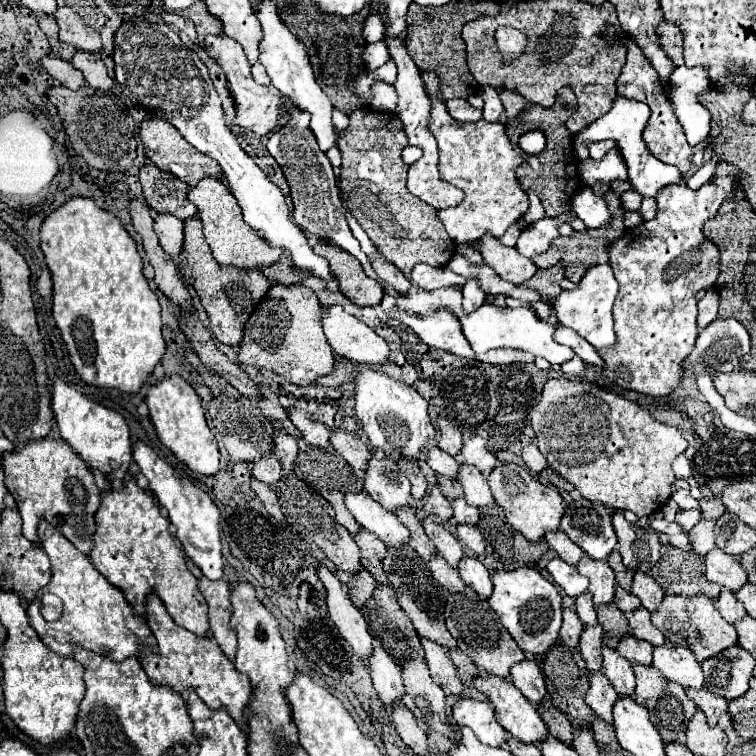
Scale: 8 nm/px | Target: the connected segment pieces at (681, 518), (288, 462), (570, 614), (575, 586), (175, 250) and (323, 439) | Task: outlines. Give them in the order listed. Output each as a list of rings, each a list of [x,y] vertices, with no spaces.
[[[680,510],[680,512],[676,514],[676,522],[682,526],[684,532],[690,532],[692,526],[694,526],[700,518],[702,518],[702,516],[700,516],[700,510]]]
[[[278,432],[276,434],[276,442],[274,442],[274,454],[282,464],[284,474],[292,472],[292,466],[296,462],[296,454],[298,454],[298,442],[294,436]]]
[[[566,608],[564,610],[564,622],[562,622],[562,630],[560,630],[560,640],[562,640],[562,646],[574,650],[578,648],[580,644],[580,634],[582,634],[584,626],[580,622],[580,618],[576,616],[574,610]]]
[[[554,558],[548,562],[548,572],[554,578],[554,582],[572,598],[578,598],[588,590],[588,578],[580,576],[576,566],[570,566],[560,558]]]
[[[164,214],[164,216],[158,216],[158,220],[154,222],[154,230],[166,254],[170,254],[172,258],[178,258],[184,246],[184,222],[172,214]]]
[[[292,410],[288,416],[294,422],[294,426],[302,432],[306,444],[312,444],[312,446],[318,446],[318,448],[330,448],[332,446],[330,444],[332,434],[322,422],[316,422],[316,420],[312,420],[310,414],[298,412],[298,410]]]

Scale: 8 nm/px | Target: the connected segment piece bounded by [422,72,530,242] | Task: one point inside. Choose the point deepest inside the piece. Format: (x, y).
(477, 157)

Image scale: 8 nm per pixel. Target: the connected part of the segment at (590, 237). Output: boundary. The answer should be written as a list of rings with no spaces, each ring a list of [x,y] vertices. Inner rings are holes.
[[[614,190],[608,192],[606,202],[608,202],[612,214],[616,214],[616,218],[612,218],[612,226],[606,226],[606,228],[602,228],[602,230],[592,230],[592,228],[590,228],[590,230],[586,230],[586,232],[574,232],[572,236],[558,236],[556,242],[552,242],[550,250],[544,252],[544,254],[538,254],[536,258],[532,258],[532,262],[534,262],[538,268],[550,268],[550,266],[554,266],[556,262],[562,260],[562,262],[564,262],[564,270],[566,270],[564,274],[566,274],[566,278],[568,278],[570,282],[580,282],[582,276],[588,272],[590,266],[608,262],[606,242],[608,242],[610,238],[620,238],[620,234],[624,234],[624,224],[622,224],[622,220],[624,220],[624,210],[622,210],[622,206],[620,206],[620,196],[618,196]]]

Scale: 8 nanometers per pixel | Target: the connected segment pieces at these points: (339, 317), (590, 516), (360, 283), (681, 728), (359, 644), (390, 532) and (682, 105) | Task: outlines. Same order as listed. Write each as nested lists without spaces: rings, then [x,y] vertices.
[[[342,306],[326,308],[322,324],[326,338],[338,356],[374,366],[388,362],[390,348],[386,340],[382,340],[362,320],[346,314]]]
[[[584,498],[566,502],[560,528],[594,560],[606,560],[618,544],[612,516],[600,502]]]
[[[316,244],[314,252],[324,256],[330,262],[330,270],[336,276],[336,280],[340,282],[342,294],[348,296],[356,306],[380,304],[384,296],[380,282],[368,278],[364,268],[352,254],[332,244]]]
[[[634,666],[634,674],[636,674],[636,692],[634,692],[634,700],[640,702],[640,706],[648,708],[650,712],[650,720],[656,726],[656,730],[660,732],[664,742],[682,742],[686,744],[686,726],[692,720],[692,716],[696,714],[696,704],[686,696],[684,688],[668,682],[660,670],[652,668],[652,666]]]
[[[318,566],[318,576],[326,586],[326,604],[332,622],[336,624],[344,640],[352,646],[356,656],[360,656],[360,660],[368,664],[374,646],[364,616],[354,608],[354,604],[350,602],[350,598],[342,588],[342,582],[326,566]]]
[[[346,494],[344,502],[352,516],[356,518],[356,522],[368,532],[374,532],[386,546],[400,548],[402,544],[410,542],[410,532],[406,526],[398,522],[396,514],[388,514],[388,510],[384,510],[370,496]]]
[[[678,66],[672,70],[670,80],[664,84],[664,94],[680,118],[686,139],[693,147],[703,142],[710,132],[710,112],[698,100],[702,90],[708,88],[708,72],[700,66]]]

